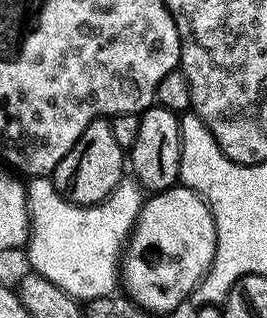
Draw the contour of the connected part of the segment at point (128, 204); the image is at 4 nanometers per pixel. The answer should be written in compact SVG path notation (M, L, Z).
M32 177L26 185L27 209L31 215L31 230L25 245L30 271L41 274L53 282L53 286L61 286L70 296L80 302L88 302L102 296L112 295L121 280L121 261L125 255L127 242L143 209L145 192L134 179L124 178L113 190L113 194L100 204L75 204L65 199L56 190L50 177Z

